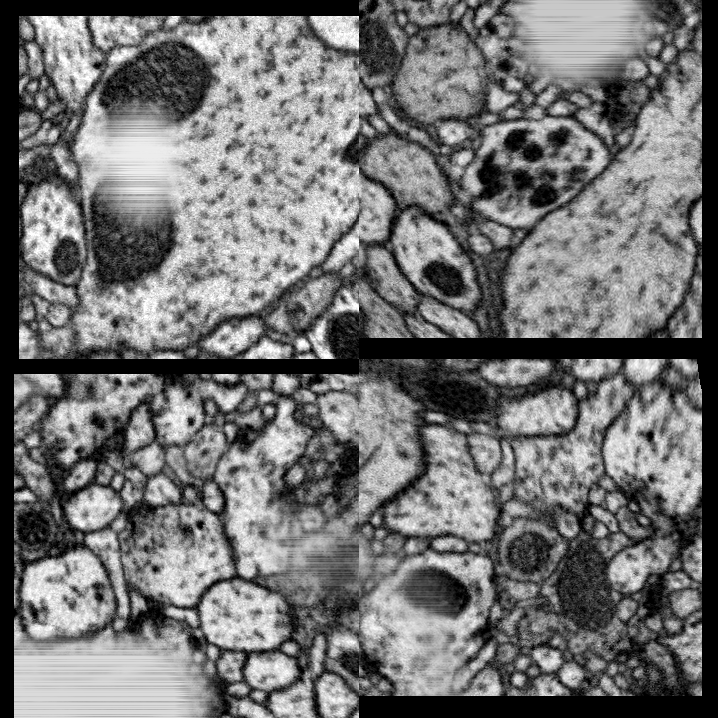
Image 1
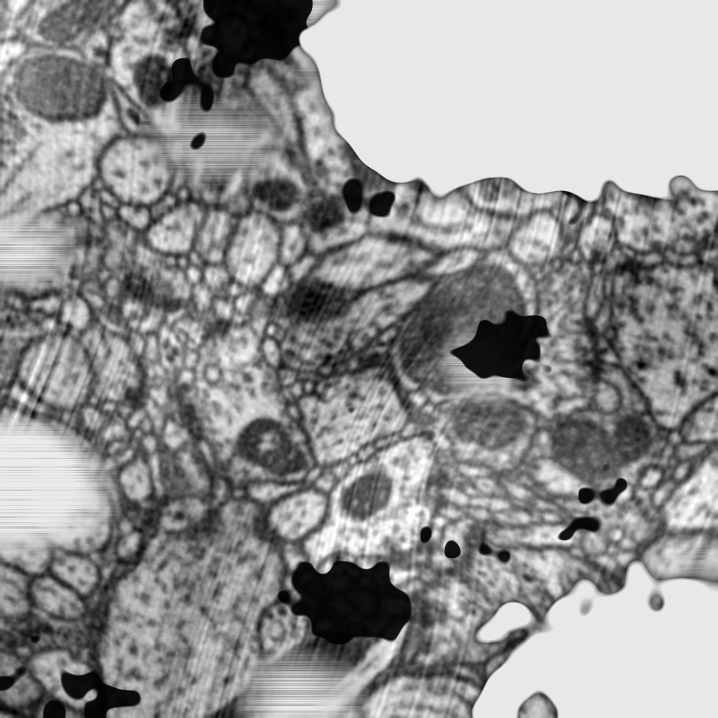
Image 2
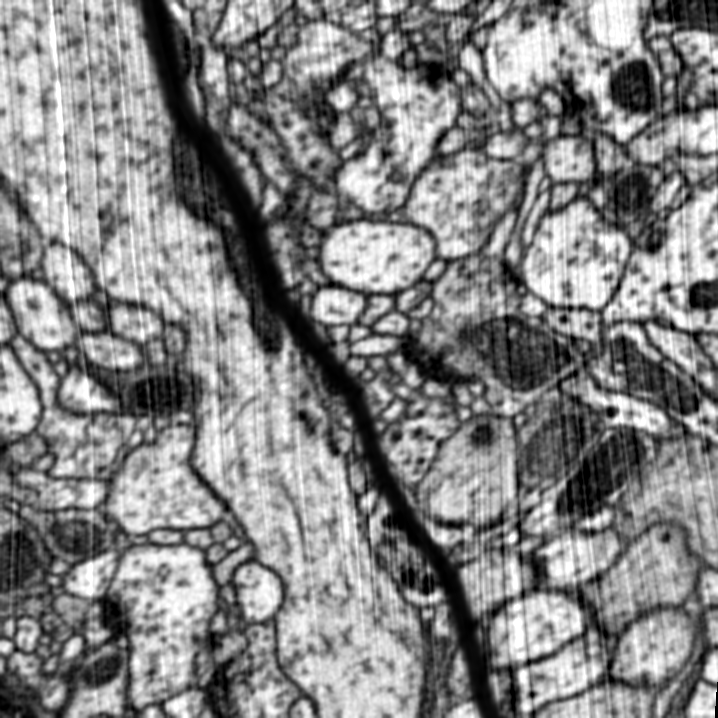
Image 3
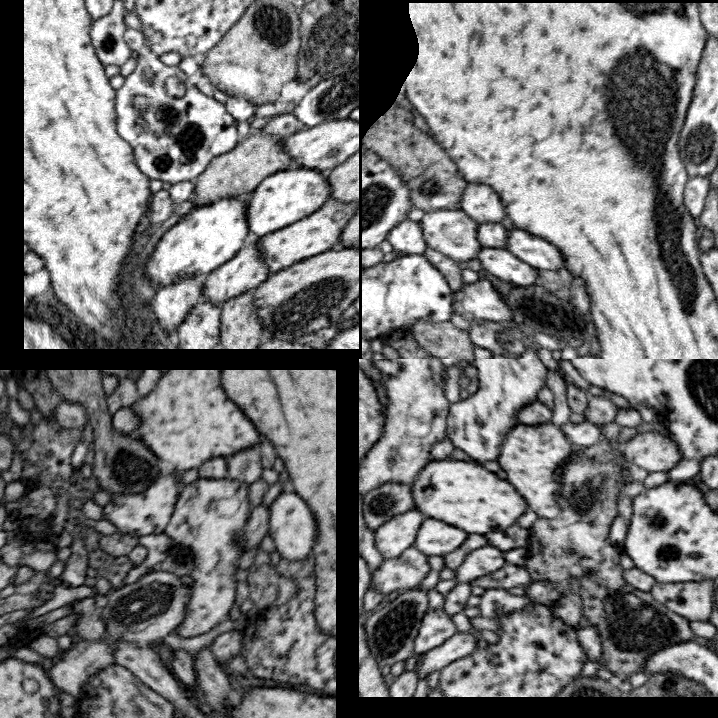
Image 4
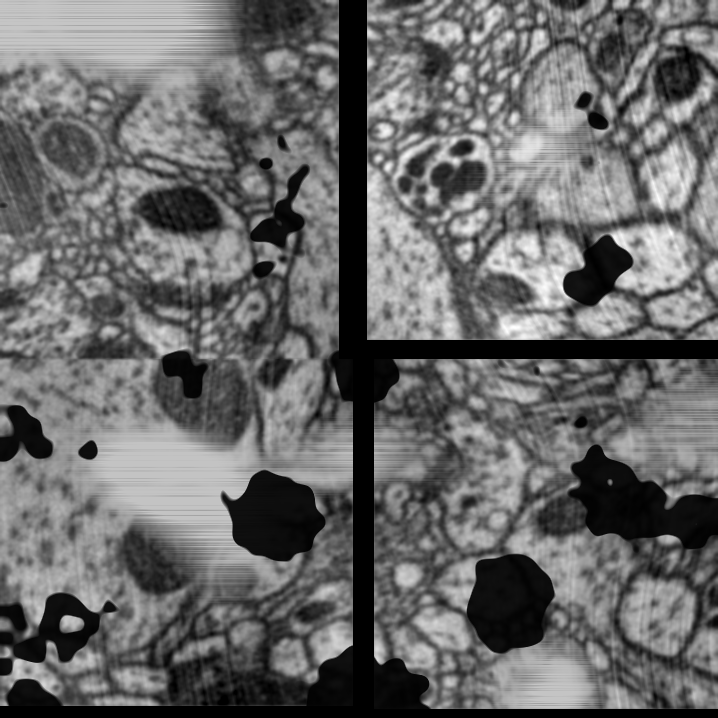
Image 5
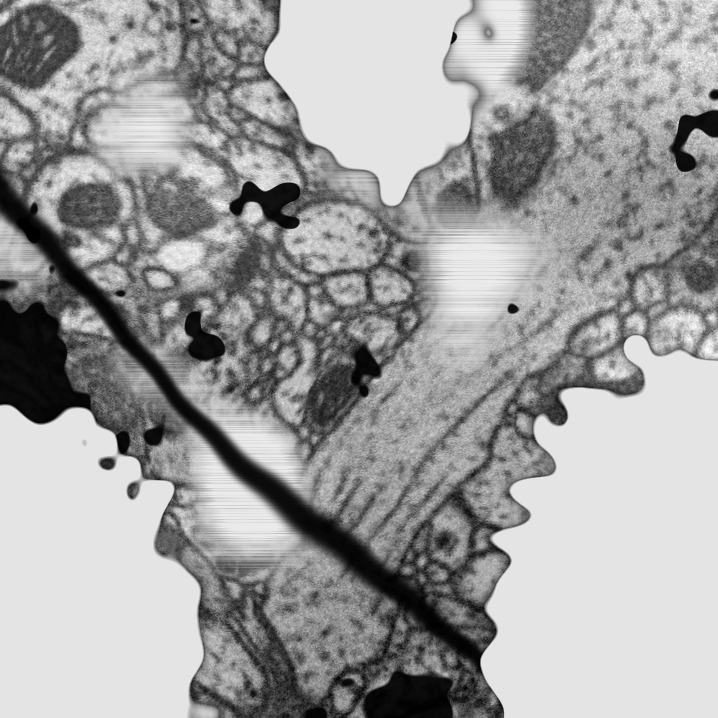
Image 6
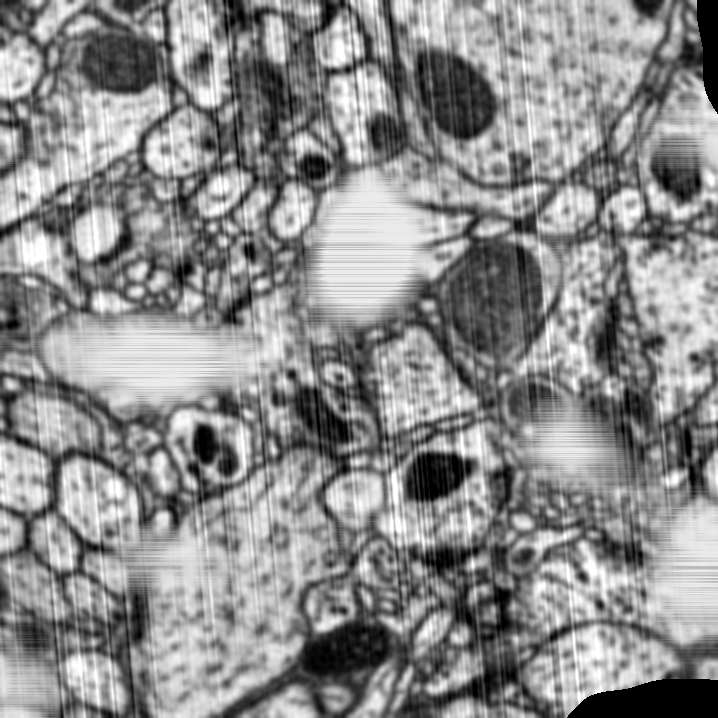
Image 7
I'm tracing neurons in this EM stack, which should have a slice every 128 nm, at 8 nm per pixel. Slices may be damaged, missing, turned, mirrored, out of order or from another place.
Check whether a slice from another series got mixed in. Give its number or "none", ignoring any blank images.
none

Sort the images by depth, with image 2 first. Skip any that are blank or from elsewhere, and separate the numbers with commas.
2, 7, 5, 1, 3, 4, 6

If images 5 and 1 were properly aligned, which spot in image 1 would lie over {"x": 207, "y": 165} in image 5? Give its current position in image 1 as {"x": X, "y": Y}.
{"x": 399, "y": 531}

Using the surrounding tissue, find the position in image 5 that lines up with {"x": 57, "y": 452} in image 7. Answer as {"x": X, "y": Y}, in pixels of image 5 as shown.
{"x": 604, "y": 214}

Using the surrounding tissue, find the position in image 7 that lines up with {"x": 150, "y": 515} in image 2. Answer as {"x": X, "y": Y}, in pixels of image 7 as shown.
{"x": 176, "y": 492}

